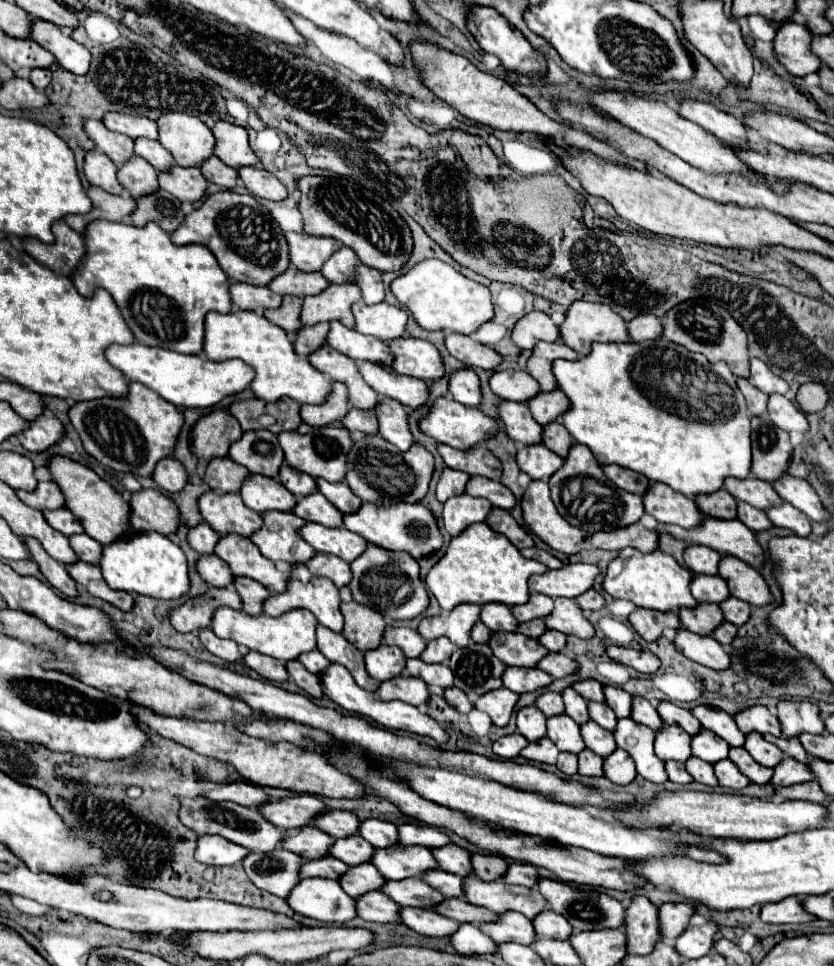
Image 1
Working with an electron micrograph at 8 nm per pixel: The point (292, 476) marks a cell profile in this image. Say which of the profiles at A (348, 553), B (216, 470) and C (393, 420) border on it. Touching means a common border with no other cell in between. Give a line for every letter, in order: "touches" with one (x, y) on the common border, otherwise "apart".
A: apart
B: apart
C: apart

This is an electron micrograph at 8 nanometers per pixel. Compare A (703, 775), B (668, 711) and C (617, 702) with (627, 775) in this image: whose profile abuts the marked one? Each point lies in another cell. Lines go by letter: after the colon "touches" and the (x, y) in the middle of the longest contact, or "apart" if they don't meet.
A: apart
B: apart
C: apart

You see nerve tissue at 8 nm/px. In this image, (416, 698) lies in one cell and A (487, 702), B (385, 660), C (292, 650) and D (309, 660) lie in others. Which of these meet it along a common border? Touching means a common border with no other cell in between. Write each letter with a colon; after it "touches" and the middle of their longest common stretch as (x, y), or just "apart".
A: apart
B: touches (392, 678)
C: apart
D: apart

